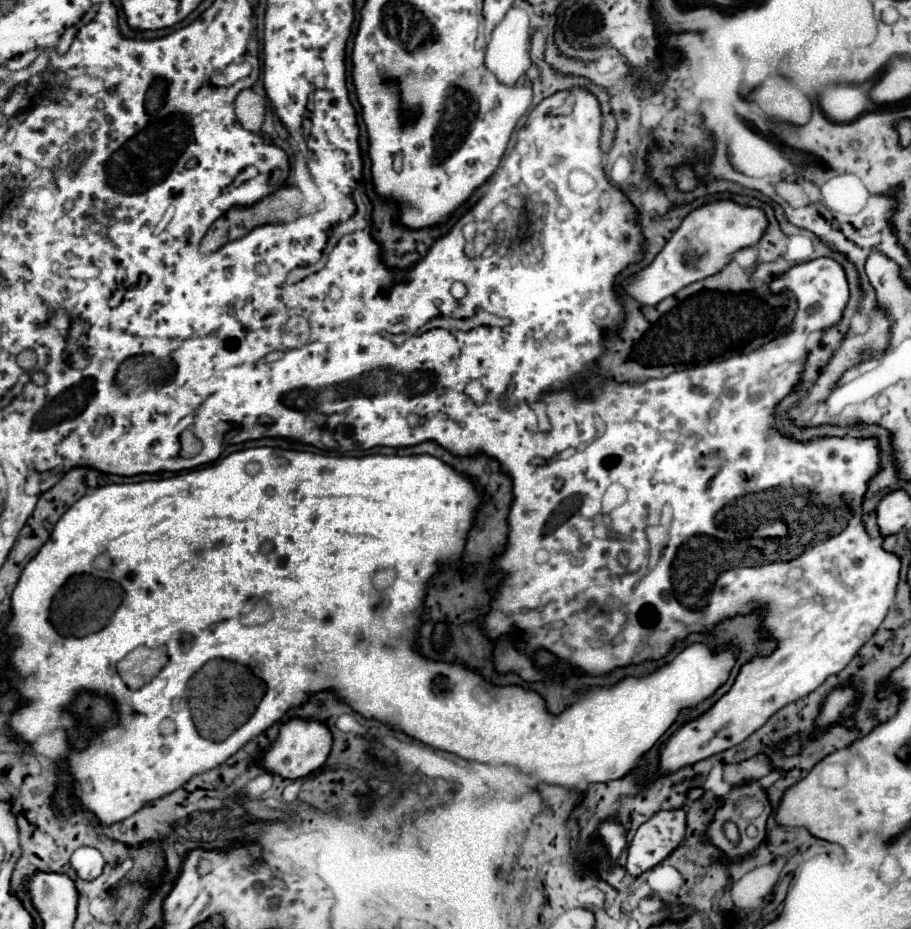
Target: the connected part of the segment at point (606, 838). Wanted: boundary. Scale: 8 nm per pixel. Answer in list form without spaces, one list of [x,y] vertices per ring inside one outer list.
[[[603,822],[601,828],[597,830],[597,836],[603,840],[603,844],[609,850],[609,858],[615,862],[617,856],[621,854],[621,850],[625,848],[627,840],[625,840],[625,828],[617,822]]]

